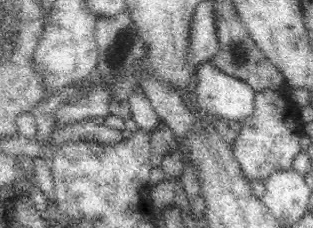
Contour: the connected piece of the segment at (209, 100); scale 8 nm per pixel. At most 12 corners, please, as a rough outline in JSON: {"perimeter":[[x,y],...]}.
{"perimeter":[[196,66],[197,101],[217,121],[249,124],[256,93],[242,80]]}

